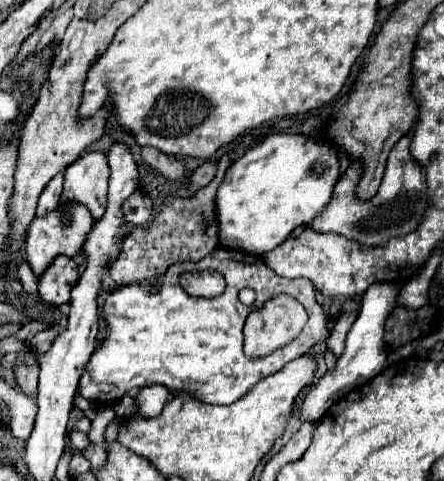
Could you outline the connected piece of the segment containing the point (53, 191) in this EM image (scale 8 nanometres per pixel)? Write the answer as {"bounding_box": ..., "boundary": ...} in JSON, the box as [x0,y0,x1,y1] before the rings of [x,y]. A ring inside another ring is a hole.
{"bounding_box":[38,174,64,214],"boundary":[[[56,174],[48,186],[44,188],[44,192],[40,194],[40,200],[38,200],[38,214],[48,214],[50,210],[54,210],[60,202],[60,194],[62,194],[62,180],[64,176],[62,174]]]}

